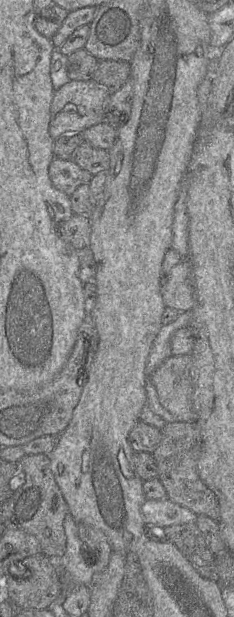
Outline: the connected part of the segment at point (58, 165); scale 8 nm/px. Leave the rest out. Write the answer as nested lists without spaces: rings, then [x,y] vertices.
[[[54,157],[49,165],[49,177],[55,188],[70,196],[80,185],[88,184],[93,176],[72,159]]]

